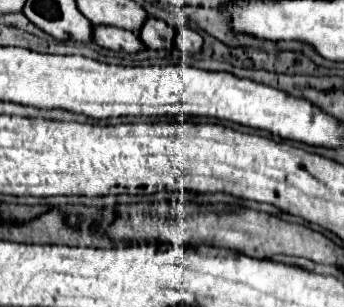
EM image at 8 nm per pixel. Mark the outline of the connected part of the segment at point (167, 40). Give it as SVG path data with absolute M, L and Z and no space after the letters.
M148 17L144 27L138 31L142 43L150 49L170 49L174 47L174 37L176 37L176 29L166 25L160 19Z

